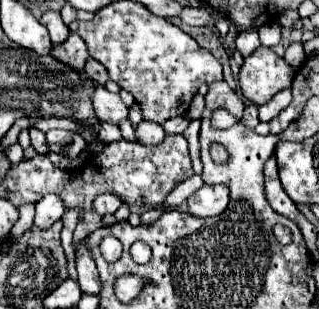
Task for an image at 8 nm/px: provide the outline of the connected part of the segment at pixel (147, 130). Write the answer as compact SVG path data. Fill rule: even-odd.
M141 121L137 127L135 127L135 139L141 143L141 145L147 145L147 147L155 147L163 141L163 127L161 125L155 125L155 123L149 123L149 121Z

